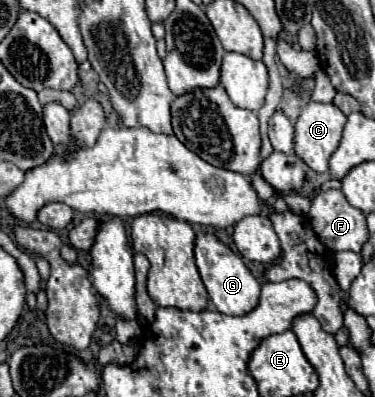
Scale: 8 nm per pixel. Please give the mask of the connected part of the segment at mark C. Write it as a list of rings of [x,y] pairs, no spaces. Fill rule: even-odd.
[[[308,101],[302,111],[300,117],[296,121],[296,137],[294,137],[294,149],[296,155],[304,159],[304,163],[318,171],[324,173],[328,169],[328,161],[332,157],[332,153],[338,149],[340,139],[342,139],[342,129],[346,125],[346,115],[334,105],[334,103],[318,103],[318,101]]]

